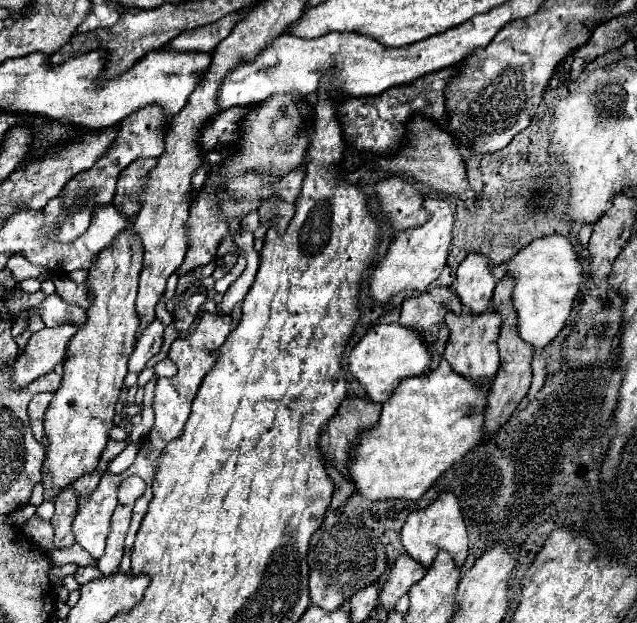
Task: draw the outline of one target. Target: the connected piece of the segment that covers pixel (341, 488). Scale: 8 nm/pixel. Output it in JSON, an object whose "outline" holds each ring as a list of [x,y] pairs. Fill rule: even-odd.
{"outline":[[[327,465],[327,469],[329,469],[331,479],[335,481],[335,493],[333,493],[331,509],[337,509],[337,507],[341,507],[341,505],[343,505],[343,503],[353,495],[355,487],[353,487],[353,483],[351,483],[351,481],[347,481],[339,471],[333,471],[333,467],[329,467],[329,465]]]}

